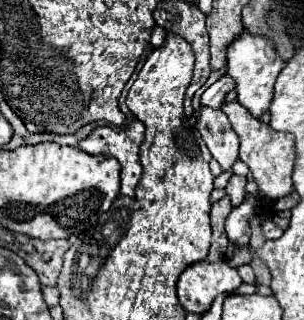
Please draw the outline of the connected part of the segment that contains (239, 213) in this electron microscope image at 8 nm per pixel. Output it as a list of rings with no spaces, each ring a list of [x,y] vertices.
[[[249,195],[249,199],[245,199],[239,207],[235,207],[227,217],[225,233],[227,233],[227,239],[237,247],[249,245],[249,237],[251,237],[249,219],[255,213],[255,205],[257,205],[257,195]]]

